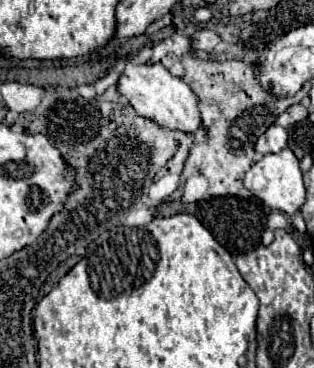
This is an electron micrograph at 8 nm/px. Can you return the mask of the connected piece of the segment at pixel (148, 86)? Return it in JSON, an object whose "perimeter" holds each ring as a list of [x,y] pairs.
{"perimeter":[[[125,60],[125,68],[121,72],[117,88],[119,88],[119,94],[129,100],[129,104],[135,108],[135,112],[139,116],[155,122],[161,128],[197,134],[197,130],[203,126],[197,94],[181,78],[175,78],[161,64],[137,66],[137,64]]]}

